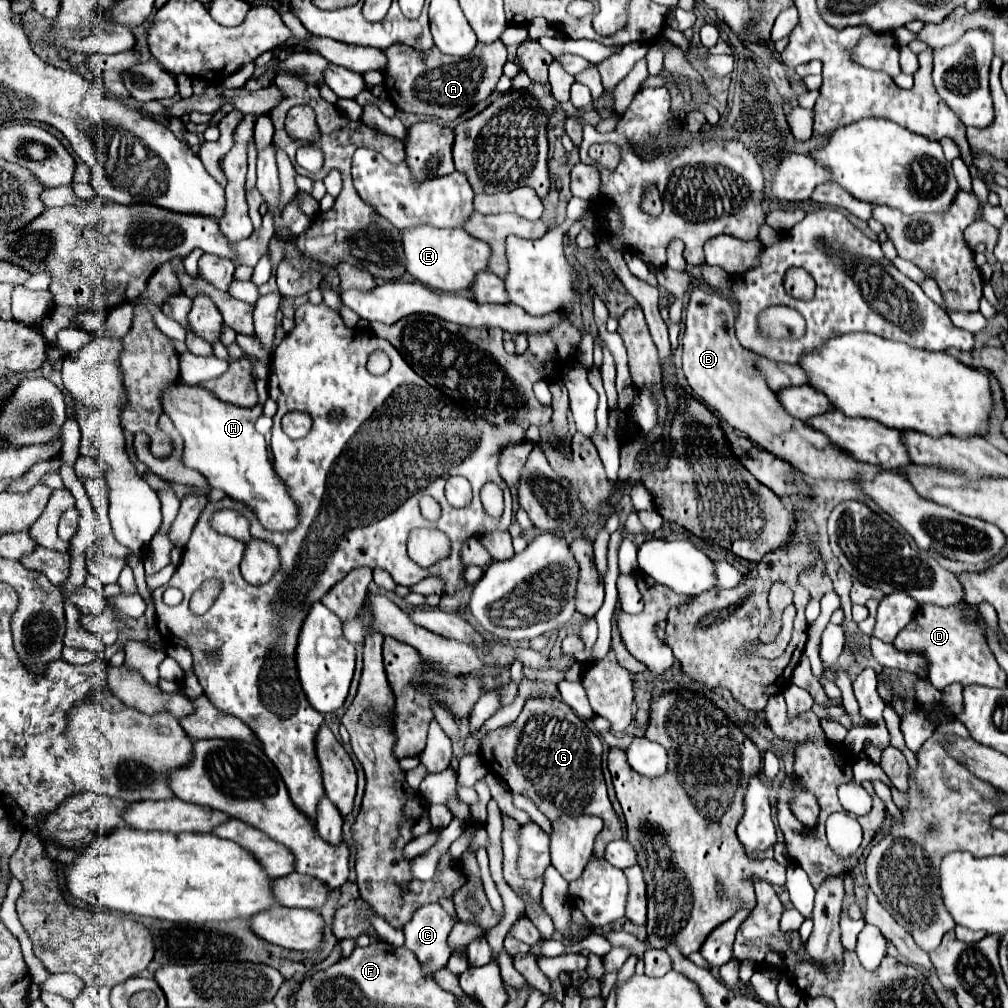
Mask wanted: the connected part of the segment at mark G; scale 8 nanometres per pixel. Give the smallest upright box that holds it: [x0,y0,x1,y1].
[480,698,622,858]

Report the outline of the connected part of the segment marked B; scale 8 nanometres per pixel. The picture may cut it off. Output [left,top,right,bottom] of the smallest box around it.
[682,288,904,482]

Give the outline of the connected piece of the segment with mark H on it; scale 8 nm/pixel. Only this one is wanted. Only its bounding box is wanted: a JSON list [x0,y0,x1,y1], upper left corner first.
[162,380,298,532]

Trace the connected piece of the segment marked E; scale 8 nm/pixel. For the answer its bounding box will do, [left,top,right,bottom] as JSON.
[402,226,490,292]

